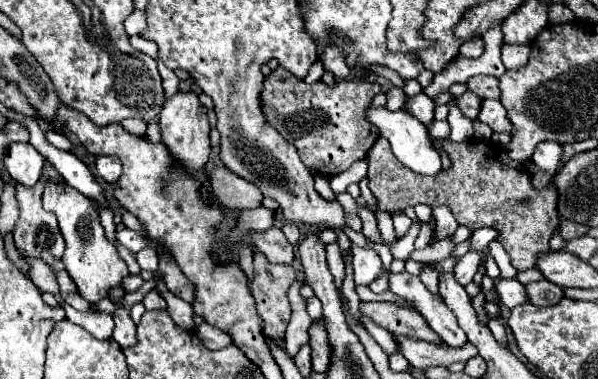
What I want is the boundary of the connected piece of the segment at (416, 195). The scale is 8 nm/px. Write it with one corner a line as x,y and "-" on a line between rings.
378,138
368,152
368,188
376,198
376,208
394,214
416,204
428,204
430,208
446,204
460,226
466,226
468,230
484,226
494,228
498,232
496,242
504,246
518,272
534,268
538,258
550,252
550,238
560,226
556,184
548,182
544,190
536,190
526,166
512,160
508,150
492,140
470,138
456,144
446,138
440,140
440,150
448,154
452,166
438,176
422,176
400,164
392,154
388,140

